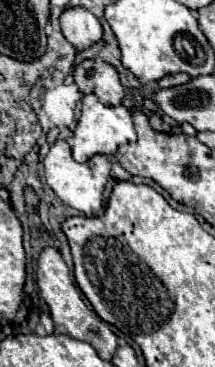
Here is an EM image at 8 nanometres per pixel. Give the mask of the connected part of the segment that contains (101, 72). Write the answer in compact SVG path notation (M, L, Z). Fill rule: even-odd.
M83 60L75 66L73 78L83 94L95 94L107 106L117 106L125 98L117 70L101 60Z

